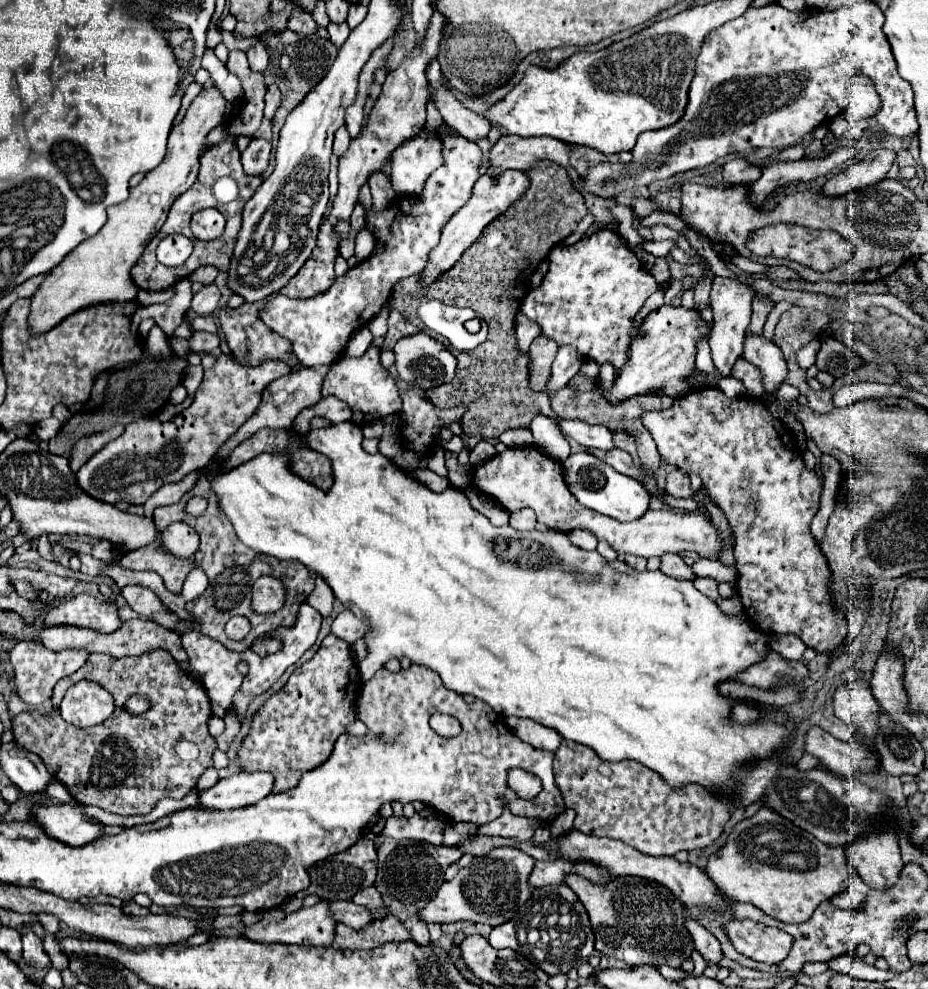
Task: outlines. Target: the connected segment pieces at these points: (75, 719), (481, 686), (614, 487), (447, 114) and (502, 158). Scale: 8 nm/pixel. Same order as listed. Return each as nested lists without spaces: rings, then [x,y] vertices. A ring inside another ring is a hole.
[[[79,680],[73,684],[59,706],[63,720],[79,728],[105,722],[113,714],[113,708],[115,704],[111,694],[91,680]]]
[[[339,422],[339,424],[331,424],[327,428],[313,428],[301,436],[303,444],[307,444],[311,450],[327,456],[331,460],[335,484],[331,486],[331,490],[327,490],[327,494],[323,494],[323,490],[319,490],[317,486],[311,486],[311,482],[303,482],[303,478],[299,478],[297,474],[291,474],[291,470],[289,470],[291,468],[291,454],[287,454],[287,452],[275,452],[275,454],[263,452],[263,454],[255,456],[253,460],[239,464],[237,468],[231,468],[231,470],[223,468],[225,458],[211,458],[207,462],[207,466],[199,468],[199,476],[205,476],[209,480],[211,490],[219,498],[221,512],[229,518],[229,522],[233,524],[233,528],[243,544],[247,544],[249,548],[253,548],[261,554],[275,556],[279,560],[299,560],[313,574],[321,576],[329,584],[335,598],[347,610],[351,610],[357,618],[365,618],[369,622],[367,624],[369,630],[363,636],[365,646],[367,646],[367,656],[359,662],[359,672],[363,676],[363,682],[367,682],[377,670],[381,670],[387,660],[409,658],[413,664],[419,664],[419,666],[425,666],[425,668],[437,672],[447,690],[453,690],[459,694],[471,694],[471,696],[487,702],[501,716],[531,718],[543,726],[555,728],[563,738],[575,740],[579,744],[593,748],[601,760],[607,760],[607,762],[619,762],[625,758],[635,760],[635,762],[641,762],[643,766],[655,770],[661,778],[667,780],[669,786],[679,788],[679,786],[685,786],[685,782],[695,782],[695,784],[705,786],[707,790],[735,794],[735,798],[739,800],[741,806],[749,806],[751,802],[763,798],[781,816],[789,818],[793,824],[811,832],[817,840],[821,840],[823,844],[829,844],[829,846],[853,844],[853,840],[859,838],[863,826],[867,826],[867,820],[871,818],[871,814],[875,814],[875,816],[885,814],[893,820],[893,824],[897,822],[897,814],[891,810],[889,800],[885,800],[877,790],[873,790],[853,778],[835,778],[821,768],[813,768],[809,772],[797,772],[793,766],[781,766],[777,762],[771,762],[771,756],[777,754],[781,750],[781,746],[789,742],[789,736],[793,730],[791,720],[785,714],[779,714],[775,708],[767,706],[767,710],[763,710],[763,716],[755,724],[749,724],[749,726],[737,726],[737,724],[729,722],[733,700],[719,696],[717,684],[725,682],[725,680],[733,680],[735,674],[739,674],[739,670],[745,670],[747,666],[759,662],[769,648],[769,636],[759,632],[759,628],[751,620],[747,620],[745,614],[737,616],[737,618],[725,616],[713,600],[703,596],[693,586],[693,580],[677,580],[677,578],[663,574],[661,570],[637,572],[621,560],[609,562],[599,552],[587,552],[587,550],[573,546],[569,542],[567,534],[561,534],[561,532],[545,532],[543,534],[537,530],[517,532],[511,526],[497,528],[489,522],[487,516],[483,516],[481,512],[477,512],[471,506],[471,502],[463,490],[449,486],[447,490],[437,494],[437,492],[429,490],[425,484],[421,484],[419,480],[415,480],[413,476],[405,474],[391,458],[383,456],[381,452],[367,454],[361,448],[361,440],[363,440],[363,432],[353,422]],[[749,762],[757,762],[757,764],[753,768],[747,768]]]
[[[587,452],[571,454],[563,462],[563,472],[565,472],[567,488],[579,500],[579,504],[583,504],[589,510],[595,510],[597,514],[615,518],[619,522],[627,522],[627,520],[637,520],[649,508],[651,496],[637,480],[633,480],[625,474],[619,474],[617,470],[609,468],[605,462],[601,462],[599,458],[587,454]]]
[[[431,62],[429,66],[429,74],[427,74],[429,82],[431,82],[431,88],[433,88],[433,102],[437,106],[437,110],[441,112],[443,120],[449,122],[451,128],[455,128],[463,138],[471,140],[471,142],[477,142],[481,138],[487,138],[489,130],[491,130],[491,124],[487,122],[487,118],[475,114],[473,110],[465,108],[455,96],[453,92],[441,82],[443,80],[443,74],[441,74],[441,68],[439,68],[439,62]]]
[[[503,136],[499,138],[499,142],[491,148],[491,168],[487,170],[491,176],[507,170],[507,168],[515,168],[515,170],[527,170],[531,166],[535,166],[541,160],[551,160],[557,162],[561,166],[567,166],[569,162],[569,152],[571,148],[579,148],[579,146],[571,146],[553,138],[519,138],[519,136]]]

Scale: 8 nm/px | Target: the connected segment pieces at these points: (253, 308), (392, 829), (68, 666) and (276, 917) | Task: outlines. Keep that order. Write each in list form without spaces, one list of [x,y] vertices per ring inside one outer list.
[[[262,300],[256,303],[247,303],[239,306],[239,308],[225,308],[221,310],[221,328],[227,336],[227,344],[233,352],[233,358],[237,358],[241,364],[249,364],[249,366],[257,366],[265,360],[279,360],[279,362],[285,362],[287,366],[297,366],[299,360],[295,358],[293,350],[291,350],[291,344],[281,338],[281,336],[275,336],[273,330],[265,328],[263,326],[263,320],[259,320],[259,310],[262,307]]]
[[[415,812],[411,818],[407,816],[391,816],[376,841],[376,849],[385,836],[393,836],[395,840],[425,840],[433,846],[443,844],[443,822],[421,818]]]
[[[33,640],[33,642],[17,642],[11,650],[9,650],[9,660],[13,664],[13,672],[15,672],[15,682],[17,682],[17,692],[19,696],[27,702],[27,704],[41,704],[47,698],[51,698],[55,684],[65,678],[71,676],[73,672],[77,672],[85,660],[87,660],[89,652],[85,650],[61,650],[61,652],[51,652],[47,650],[41,642]]]
[[[319,900],[311,908],[301,908],[293,914],[283,912],[281,908],[273,908],[263,912],[263,918],[253,924],[243,928],[243,936],[255,942],[283,942],[283,944],[307,944],[307,946],[331,946],[333,936],[335,936],[335,926],[337,920],[333,918],[333,912],[329,908],[329,900]]]

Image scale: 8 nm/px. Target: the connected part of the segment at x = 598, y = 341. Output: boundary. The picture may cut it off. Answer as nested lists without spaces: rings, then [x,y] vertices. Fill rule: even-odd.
[[[603,228],[571,246],[559,244],[551,250],[549,272],[545,274],[541,286],[529,290],[521,312],[539,324],[541,336],[555,340],[559,346],[575,346],[579,354],[585,354],[587,360],[595,360],[599,366],[611,362],[615,370],[621,370],[629,358],[631,342],[641,334],[643,328],[643,322],[637,322],[637,314],[657,288],[659,284],[651,272],[643,268],[639,258],[627,248],[625,240],[617,232]]]

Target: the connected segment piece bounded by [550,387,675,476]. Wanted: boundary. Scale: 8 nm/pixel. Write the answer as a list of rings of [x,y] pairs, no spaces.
[[[563,387],[550,396],[552,409],[562,418],[579,418],[579,420],[587,420],[589,424],[603,424],[607,426],[611,432],[623,432],[627,436],[631,436],[635,440],[639,458],[641,458],[641,468],[645,470],[645,474],[655,476],[655,470],[659,470],[661,466],[661,456],[657,452],[657,446],[651,438],[651,434],[643,428],[641,424],[641,414],[647,410],[665,410],[673,404],[675,398],[667,398],[665,394],[639,394],[639,398],[631,398],[627,402],[619,402],[619,404],[607,404],[605,396],[595,390],[595,392],[585,392],[585,394],[573,394],[569,387]]]

